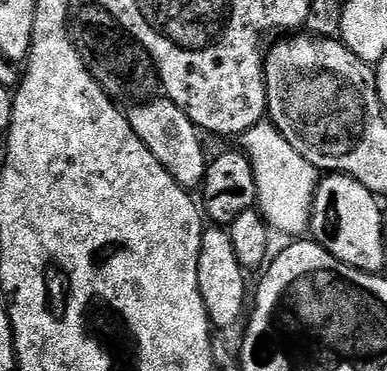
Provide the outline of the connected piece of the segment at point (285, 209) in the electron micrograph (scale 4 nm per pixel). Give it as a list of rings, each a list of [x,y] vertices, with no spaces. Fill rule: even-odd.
[[[268,120],[254,124],[254,128],[239,135],[238,146],[253,166],[257,182],[256,201],[265,223],[273,231],[292,234],[288,236],[304,236],[309,233],[312,224],[312,207],[316,204],[316,188],[322,181],[322,174],[299,152],[289,148],[283,138],[273,137],[273,142],[264,138],[264,134],[271,135],[273,130]]]

